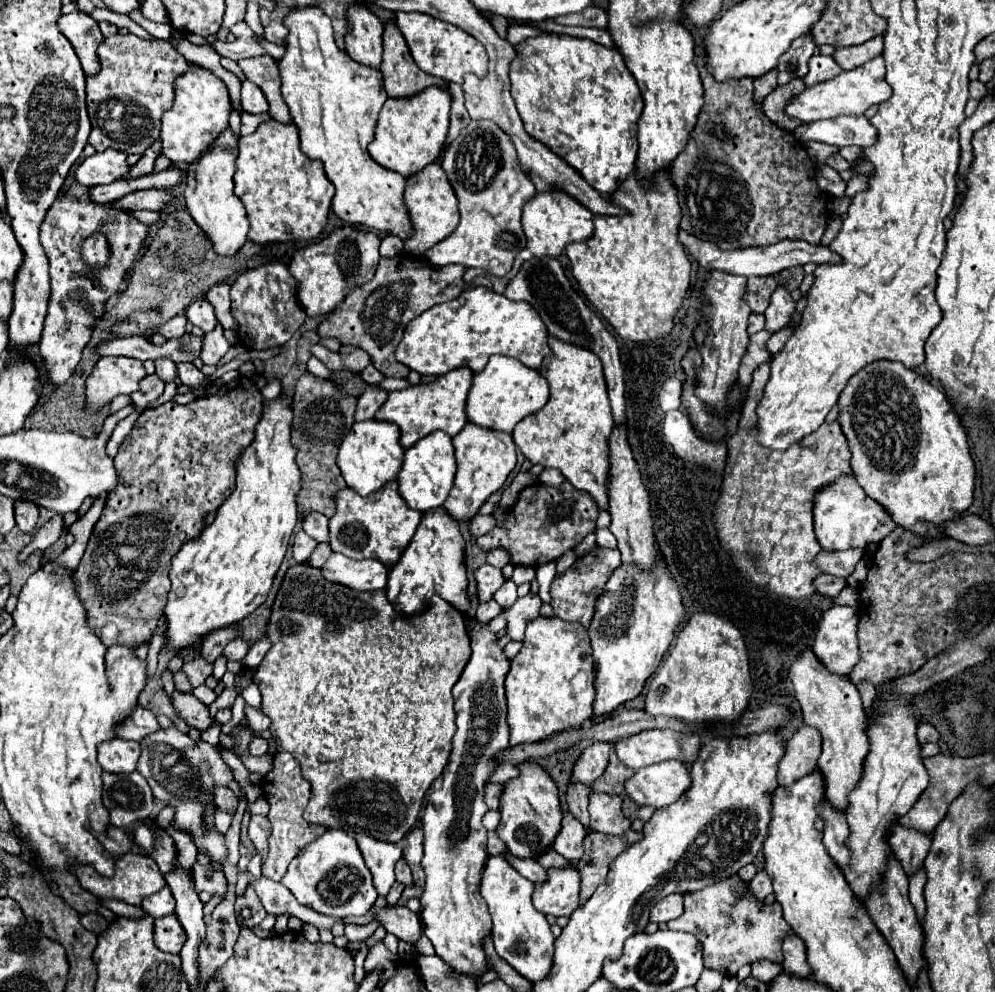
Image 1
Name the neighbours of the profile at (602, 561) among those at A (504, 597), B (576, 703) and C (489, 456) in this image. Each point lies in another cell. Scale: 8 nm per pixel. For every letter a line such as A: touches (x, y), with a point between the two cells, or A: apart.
A: apart
B: touches (570, 620)
C: apart

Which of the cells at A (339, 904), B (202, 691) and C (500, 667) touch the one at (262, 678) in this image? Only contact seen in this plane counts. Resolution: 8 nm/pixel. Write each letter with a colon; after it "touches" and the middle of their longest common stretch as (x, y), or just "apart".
A: touches (341, 829)
B: apart
C: touches (453, 704)

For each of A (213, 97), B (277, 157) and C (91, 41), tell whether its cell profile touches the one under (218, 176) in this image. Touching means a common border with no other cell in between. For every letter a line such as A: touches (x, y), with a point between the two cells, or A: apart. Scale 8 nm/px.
A: touches (207, 147)
B: touches (234, 190)
C: apart

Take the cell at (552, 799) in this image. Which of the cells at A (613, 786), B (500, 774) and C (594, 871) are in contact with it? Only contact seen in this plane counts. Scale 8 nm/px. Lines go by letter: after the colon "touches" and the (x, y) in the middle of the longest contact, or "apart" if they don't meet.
A: apart
B: touches (514, 776)
C: apart

